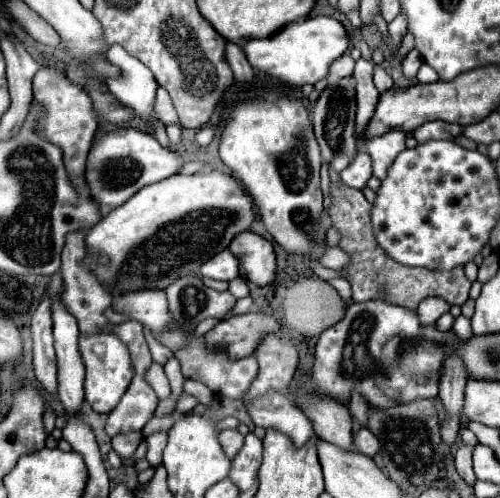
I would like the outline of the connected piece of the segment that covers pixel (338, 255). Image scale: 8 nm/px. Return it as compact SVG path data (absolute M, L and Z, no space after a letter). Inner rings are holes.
M329 247L325 259L321 259L321 265L329 269L343 269L349 265L349 261L351 261L349 253L345 253L341 247Z

